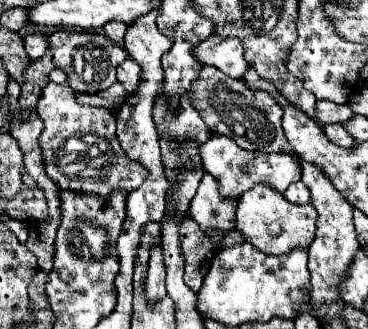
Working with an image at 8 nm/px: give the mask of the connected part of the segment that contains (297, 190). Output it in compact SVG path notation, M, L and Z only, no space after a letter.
M302 182L290 184L290 188L284 192L284 198L292 204L308 204L310 202L310 192Z

